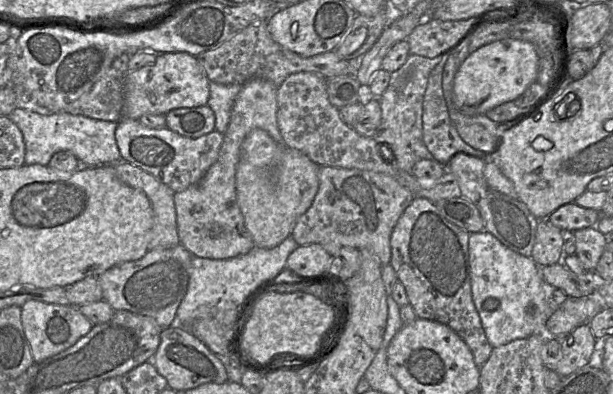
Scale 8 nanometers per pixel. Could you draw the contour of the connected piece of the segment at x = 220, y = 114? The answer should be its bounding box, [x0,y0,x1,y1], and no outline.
[209,82,241,133]

